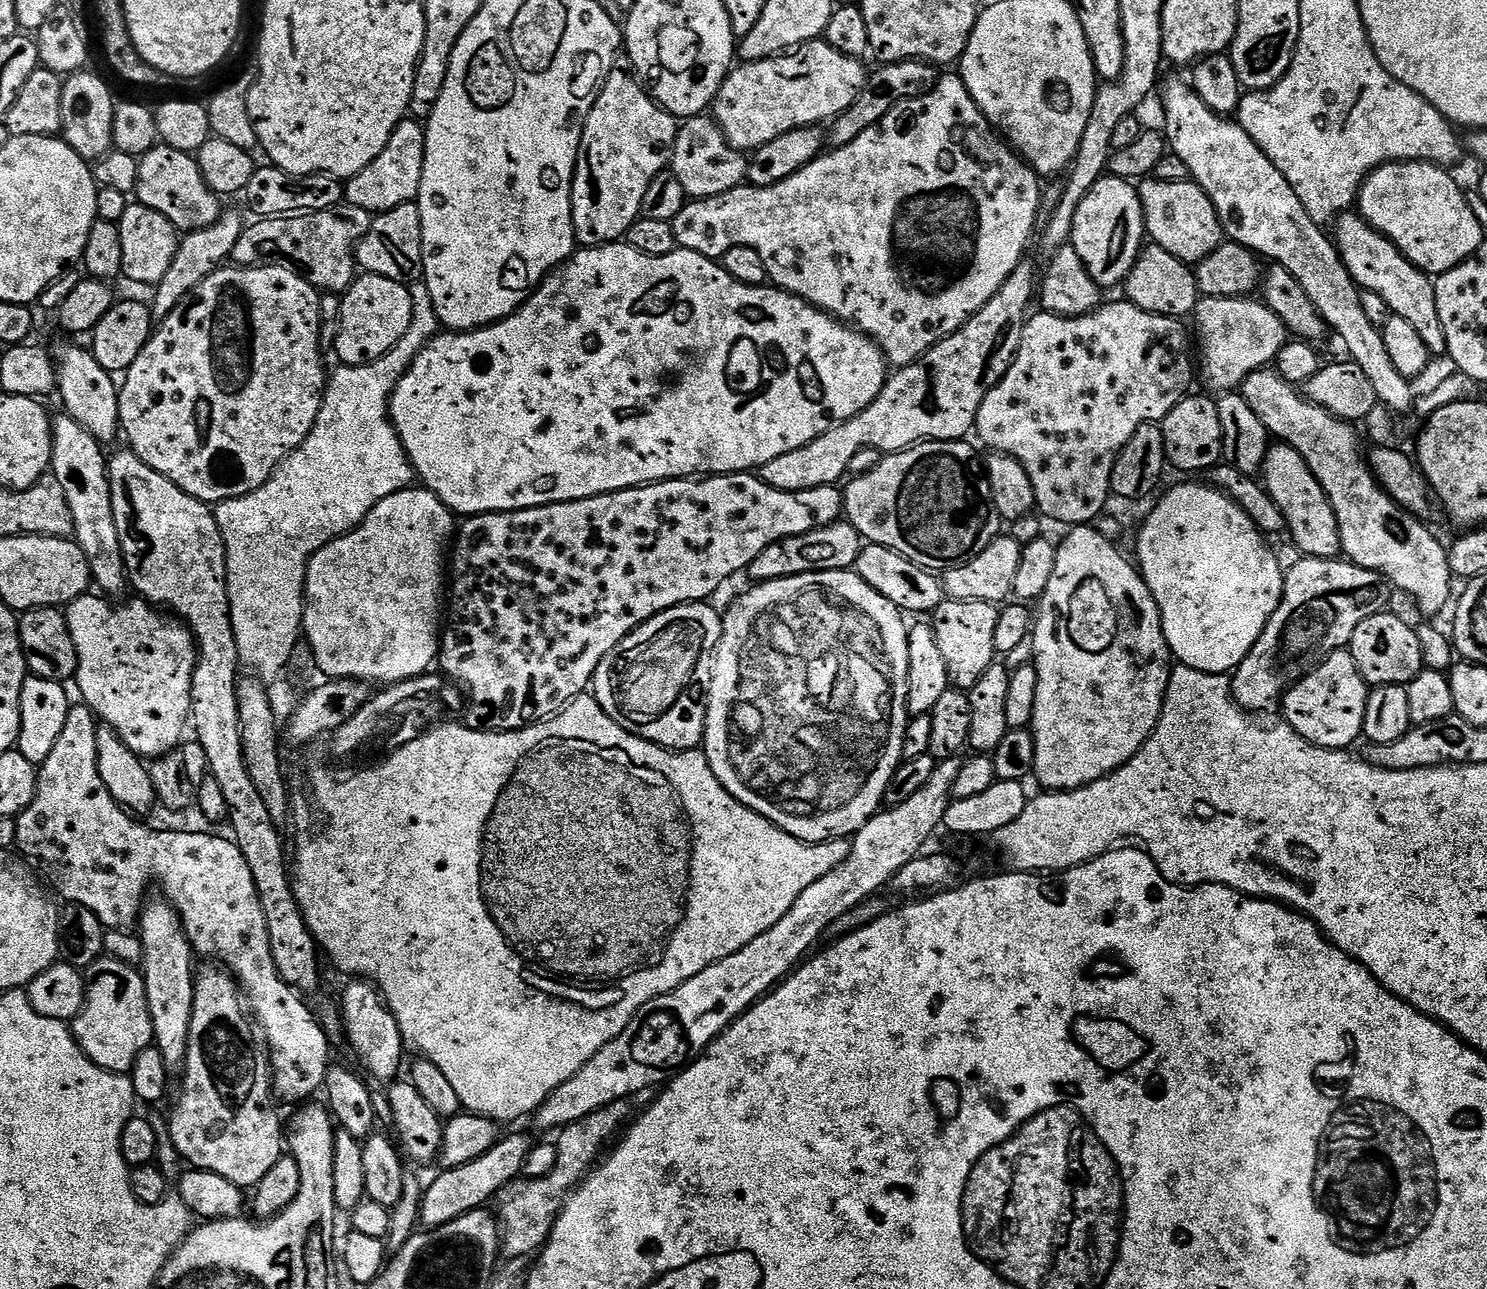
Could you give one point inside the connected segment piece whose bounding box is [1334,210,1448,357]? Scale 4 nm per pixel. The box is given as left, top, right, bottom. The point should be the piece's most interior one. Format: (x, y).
(1374, 263)

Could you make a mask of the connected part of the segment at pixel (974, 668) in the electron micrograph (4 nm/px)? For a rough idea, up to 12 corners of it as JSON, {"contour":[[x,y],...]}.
{"contour":[[945,598],[930,623],[948,683],[970,690],[997,659],[1000,608]]}

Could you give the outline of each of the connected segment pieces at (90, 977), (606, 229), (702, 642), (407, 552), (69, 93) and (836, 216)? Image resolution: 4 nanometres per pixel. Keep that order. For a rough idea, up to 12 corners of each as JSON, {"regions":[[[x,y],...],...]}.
{"regions":[[[139,967],[84,973],[72,1036],[99,1068],[131,1073],[153,1047]],[[614,70],[584,119],[572,225],[615,244],[669,167],[677,117]],[[708,602],[657,612],[592,676],[630,734],[704,743],[724,629]],[[390,494],[307,567],[328,678],[398,684],[442,643],[457,517]],[[92,70],[62,86],[62,138],[83,160],[112,151],[117,97]],[[959,75],[679,247],[915,364],[1025,259],[1041,177]]]}

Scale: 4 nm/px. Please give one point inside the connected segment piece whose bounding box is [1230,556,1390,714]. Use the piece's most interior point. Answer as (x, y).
(1324, 601)

